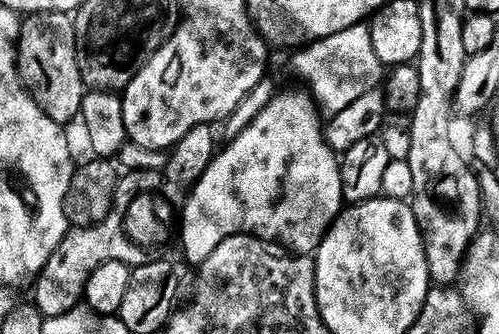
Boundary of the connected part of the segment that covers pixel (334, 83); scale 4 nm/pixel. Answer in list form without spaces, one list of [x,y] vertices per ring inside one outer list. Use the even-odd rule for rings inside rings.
[[[364,22],[346,26],[346,30],[338,30],[338,34],[326,34],[326,38],[312,40],[295,49],[291,56],[293,70],[304,79],[303,87],[328,114],[350,106],[354,98],[359,98],[362,94],[366,94],[366,90],[377,87],[386,72],[378,54],[374,54],[374,45],[370,42],[370,30]]]

